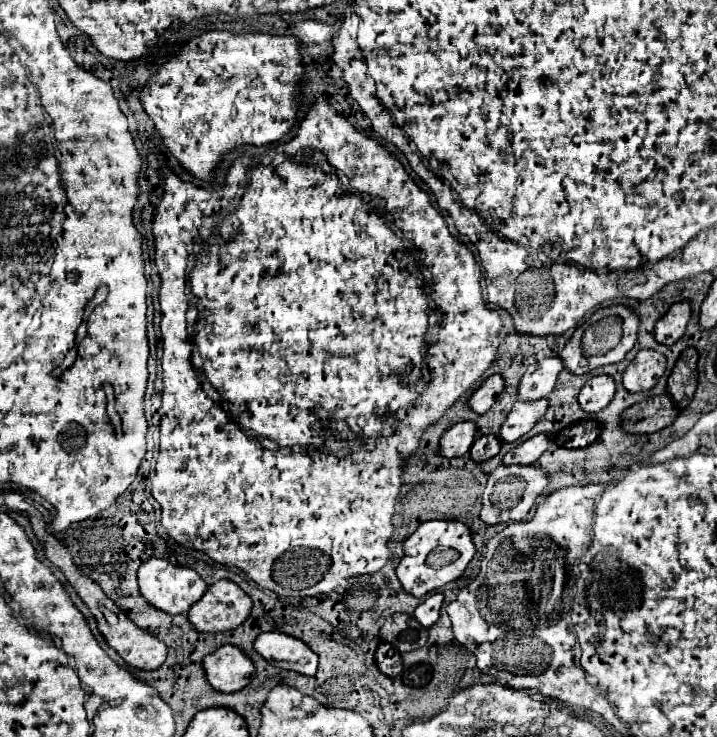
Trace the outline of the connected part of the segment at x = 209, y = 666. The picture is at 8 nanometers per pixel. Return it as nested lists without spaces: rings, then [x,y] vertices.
[[[221,646],[219,650],[215,650],[213,654],[207,654],[207,658],[203,658],[203,670],[207,676],[207,682],[219,690],[219,692],[237,692],[243,690],[249,684],[249,676],[253,674],[253,662],[235,646]]]

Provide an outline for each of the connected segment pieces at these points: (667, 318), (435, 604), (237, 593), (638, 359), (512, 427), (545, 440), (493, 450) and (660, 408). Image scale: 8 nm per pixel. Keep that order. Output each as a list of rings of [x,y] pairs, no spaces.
[[[677,302],[669,308],[669,312],[655,324],[655,340],[659,344],[675,344],[691,318],[691,304],[689,302]]]
[[[435,592],[435,594],[427,596],[427,598],[415,608],[415,612],[413,612],[415,620],[417,620],[421,626],[431,628],[431,626],[439,620],[439,608],[441,608],[441,604],[443,604],[443,594]]]
[[[219,580],[189,610],[189,622],[201,634],[239,628],[251,614],[251,598],[233,582]]]
[[[641,350],[623,372],[623,386],[627,392],[651,390],[665,372],[665,356],[655,350]]]
[[[535,400],[535,402],[515,402],[515,406],[511,408],[507,420],[503,422],[501,430],[499,430],[499,438],[503,444],[515,442],[519,440],[523,434],[527,434],[535,422],[545,414],[547,410],[547,400]]]
[[[537,434],[537,436],[529,438],[529,440],[525,440],[523,444],[517,444],[515,448],[511,448],[511,450],[503,456],[501,464],[505,464],[505,466],[509,466],[509,464],[529,466],[529,464],[533,464],[533,462],[547,450],[549,442],[551,442],[551,436],[547,436],[547,434]]]
[[[481,436],[473,442],[469,456],[471,456],[473,462],[485,462],[485,460],[499,454],[499,450],[501,450],[499,446],[501,446],[501,442],[499,442],[497,436]]]
[[[667,394],[653,396],[647,402],[633,404],[621,414],[621,428],[625,434],[643,436],[655,434],[673,424],[679,410]]]

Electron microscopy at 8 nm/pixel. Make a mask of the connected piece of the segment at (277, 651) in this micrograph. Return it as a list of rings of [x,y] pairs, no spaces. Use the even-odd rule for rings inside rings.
[[[283,632],[259,634],[253,648],[267,662],[271,660],[275,666],[283,670],[291,670],[303,676],[315,676],[317,672],[319,656],[305,642],[289,634],[283,634]]]

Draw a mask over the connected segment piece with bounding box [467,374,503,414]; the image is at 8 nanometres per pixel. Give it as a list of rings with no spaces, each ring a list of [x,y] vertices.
[[[499,374],[489,376],[467,400],[467,406],[475,414],[485,414],[497,400],[497,396],[503,392],[503,378]]]

